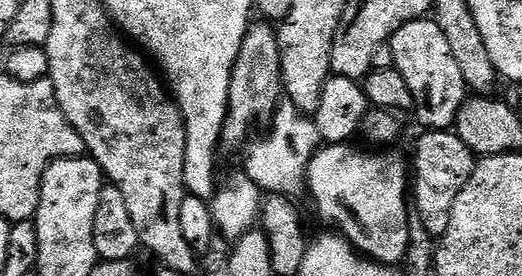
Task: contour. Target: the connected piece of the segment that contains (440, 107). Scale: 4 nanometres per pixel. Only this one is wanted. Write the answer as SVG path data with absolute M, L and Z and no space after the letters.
M430 17L413 19L394 32L389 45L395 69L400 77L404 77L408 89L412 89L413 114L418 115L423 128L432 131L451 130L460 109L467 101L468 88L464 73L460 73L460 65L456 65L456 57L452 57L452 49L448 46L440 25L436 25Z

